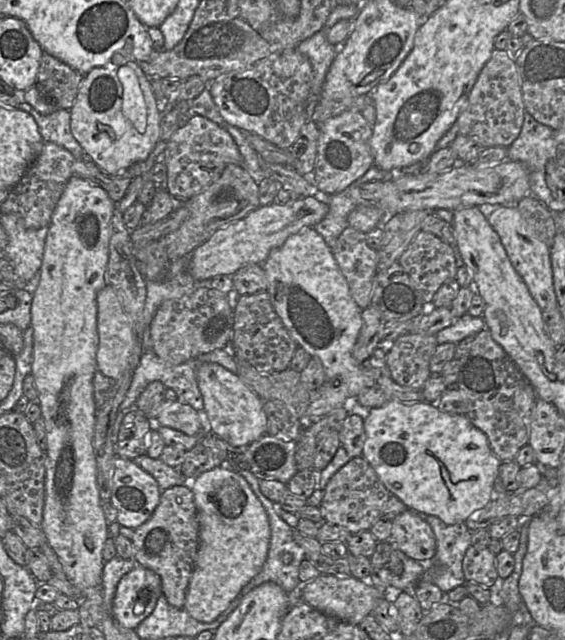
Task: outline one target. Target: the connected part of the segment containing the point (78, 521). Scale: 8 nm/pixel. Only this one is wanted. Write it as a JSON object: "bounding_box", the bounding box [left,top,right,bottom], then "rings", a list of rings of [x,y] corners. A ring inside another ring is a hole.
{"bounding_box":[31,177,116,591],"rings":[[[72,177],[67,182],[51,217],[38,285],[31,305],[31,373],[37,390],[37,403],[46,423],[47,436],[45,502],[41,528],[61,562],[66,578],[81,591],[101,586],[105,564],[102,550],[110,535],[97,485],[97,462],[93,446],[96,424],[93,378],[97,371],[96,354],[99,344],[96,297],[107,285],[111,218],[115,208],[116,204],[107,192],[89,180]]]}

